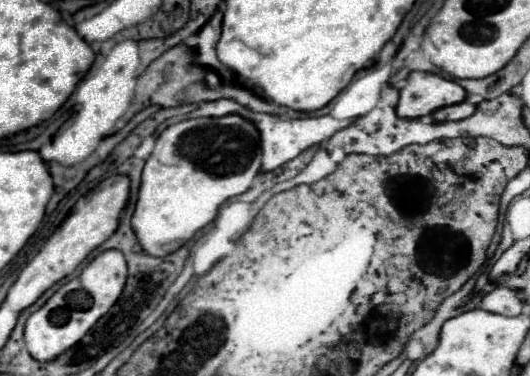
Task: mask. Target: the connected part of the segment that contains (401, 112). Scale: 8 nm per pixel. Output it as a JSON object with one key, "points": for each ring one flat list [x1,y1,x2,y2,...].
{"points":[[413,71,407,77,407,85,399,91,397,115,405,119,417,119,431,115,435,109,445,105,461,103,467,97,465,89,449,79,435,73]]}

